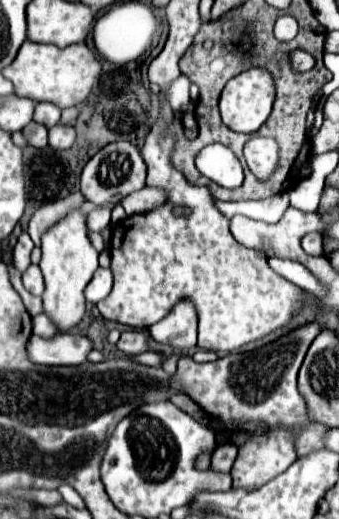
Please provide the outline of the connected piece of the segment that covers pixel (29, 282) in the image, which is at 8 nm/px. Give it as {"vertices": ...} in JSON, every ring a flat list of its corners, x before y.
{"vertices":[[31,264,25,274,23,274,23,284,25,288,33,294,33,296,41,296,43,290,45,290,45,284,43,284,43,274,41,274,41,268]]}

